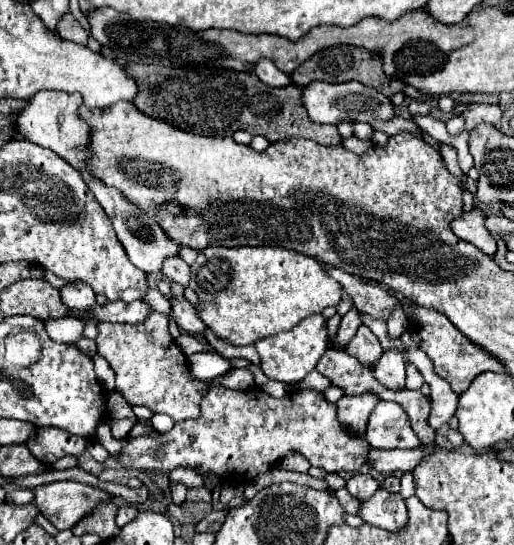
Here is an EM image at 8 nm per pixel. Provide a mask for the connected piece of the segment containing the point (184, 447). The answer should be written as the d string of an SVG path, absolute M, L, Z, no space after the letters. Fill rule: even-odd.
M214 387L202 397L198 419L176 423L168 433L158 437L130 439L120 453L120 461L122 465L134 469L150 469L154 475L170 473L176 467L190 467L198 469L198 473L214 473L222 477L224 483L240 485L242 481L254 481L256 475L272 469L288 451L302 453L312 467L322 467L326 473L358 473L358 469L366 463L368 449L370 445L364 441L364 435L354 437L342 429L336 417L336 405L328 403L318 391L294 391L282 399L274 399L256 387L248 391Z

